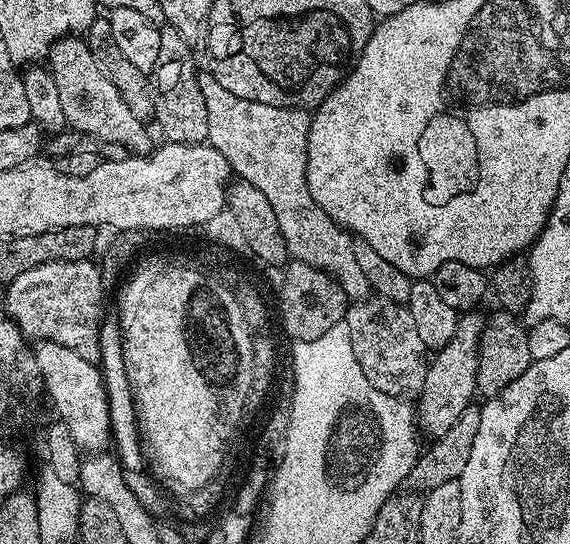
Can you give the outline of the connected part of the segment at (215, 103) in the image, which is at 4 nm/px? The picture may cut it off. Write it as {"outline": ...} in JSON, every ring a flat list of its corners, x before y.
{"outline":[[209,70,198,71,197,81,199,90,203,90,203,102,207,102,208,143,227,158,240,179,257,186,271,202,290,257,335,278,350,301,369,299,371,289,355,258,354,237,313,201,307,186,310,113,303,108,267,106,239,98,231,90,223,90]]}

